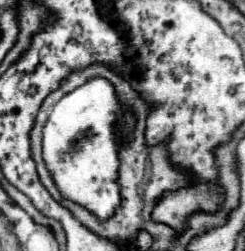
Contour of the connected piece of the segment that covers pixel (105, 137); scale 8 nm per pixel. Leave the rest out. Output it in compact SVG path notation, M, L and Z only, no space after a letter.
M104 77L88 79L88 87L66 93L44 125L44 163L64 199L82 205L98 221L108 221L120 207L118 143L136 127L136 115L118 101L114 85Z

